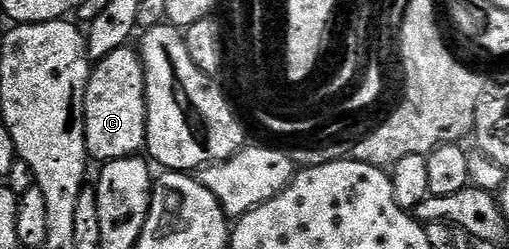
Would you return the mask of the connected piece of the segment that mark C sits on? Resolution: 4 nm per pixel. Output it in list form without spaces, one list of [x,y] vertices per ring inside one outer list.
[[[123,47],[112,51],[103,61],[97,62],[90,70],[90,82],[84,99],[84,131],[86,152],[98,163],[115,161],[121,157],[133,157],[143,152],[146,144],[146,80],[144,67],[137,48]]]

